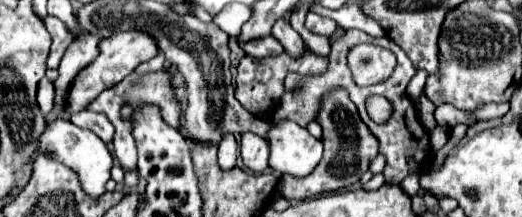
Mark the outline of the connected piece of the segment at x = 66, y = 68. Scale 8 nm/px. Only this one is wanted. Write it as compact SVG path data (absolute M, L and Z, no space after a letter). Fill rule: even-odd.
M85 34L85 38L73 40L73 44L67 48L67 52L61 60L61 66L59 66L59 78L55 82L55 90L57 90L55 108L47 116L47 120L57 118L59 112L63 110L63 106L65 106L65 88L69 88L69 82L79 74L79 70L83 70L89 62L95 60L97 44L99 44L99 38L95 38L91 34Z

